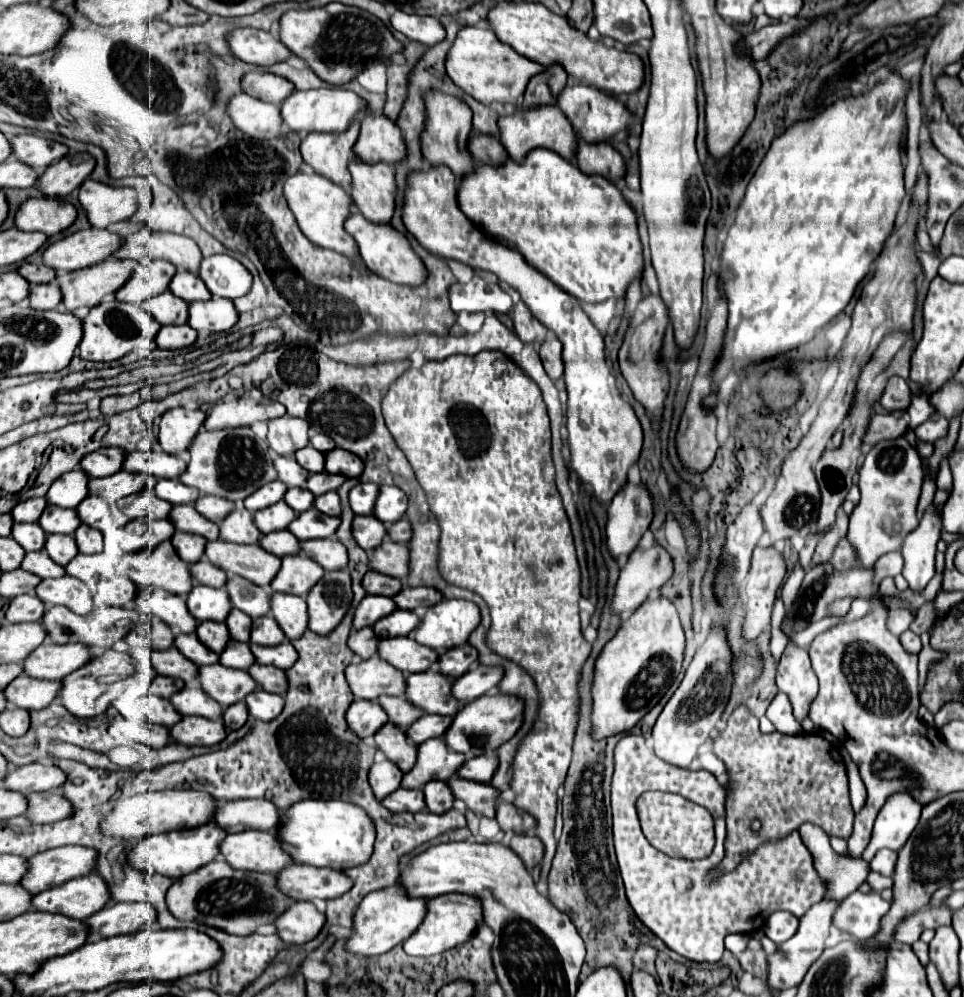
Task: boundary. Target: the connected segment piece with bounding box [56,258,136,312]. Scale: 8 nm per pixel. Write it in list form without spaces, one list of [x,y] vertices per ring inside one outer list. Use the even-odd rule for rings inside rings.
[[[108,258],[90,268],[58,274],[56,282],[62,288],[66,311],[98,306],[104,296],[116,294],[116,290],[124,286],[124,282],[132,276],[134,266],[134,260]]]

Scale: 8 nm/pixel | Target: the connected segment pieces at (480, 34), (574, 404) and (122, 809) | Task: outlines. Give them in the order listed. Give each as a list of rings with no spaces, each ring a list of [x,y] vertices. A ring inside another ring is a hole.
[[[466,26],[458,32],[458,38],[454,40],[448,52],[446,70],[448,70],[448,76],[454,80],[454,84],[460,86],[474,100],[486,106],[490,106],[492,102],[516,106],[530,78],[536,76],[538,72],[544,72],[546,68],[540,66],[538,62],[528,60],[526,56],[520,56],[508,44],[500,44],[498,36],[492,30]]]
[[[436,166],[412,172],[408,190],[404,194],[404,224],[430,254],[458,260],[472,266],[474,270],[494,272],[502,284],[514,288],[520,294],[530,312],[534,312],[534,316],[562,342],[564,380],[568,390],[568,468],[578,474],[582,484],[590,482],[594,486],[596,498],[608,504],[624,486],[628,468],[638,460],[642,448],[642,428],[632,406],[620,398],[616,378],[606,362],[604,338],[574,296],[560,290],[554,282],[550,282],[550,278],[546,278],[542,272],[536,272],[536,268],[530,268],[530,264],[522,260],[520,252],[512,252],[510,248],[498,244],[498,240],[486,236],[472,220],[468,220],[458,208],[456,194],[458,184],[450,168]]]
[[[198,790],[146,792],[146,794],[138,794],[118,802],[116,808],[102,820],[102,832],[106,836],[128,840],[128,838],[144,838],[150,834],[194,828],[210,822],[214,808],[218,808],[218,804],[208,792],[198,792]]]

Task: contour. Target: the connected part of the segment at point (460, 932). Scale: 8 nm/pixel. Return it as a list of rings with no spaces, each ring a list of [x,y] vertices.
[[[456,892],[436,896],[428,902],[428,914],[426,914],[424,922],[420,924],[420,928],[414,932],[414,936],[410,936],[404,942],[404,952],[410,956],[442,954],[450,948],[456,948],[456,946],[468,942],[482,922],[484,922],[482,904],[474,896],[464,896],[464,894],[456,894]]]

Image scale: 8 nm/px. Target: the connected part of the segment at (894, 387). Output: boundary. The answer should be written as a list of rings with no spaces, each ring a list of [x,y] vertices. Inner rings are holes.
[[[898,378],[896,382],[894,382],[894,380],[888,382],[886,392],[884,392],[880,404],[882,404],[888,412],[894,412],[894,410],[906,410],[906,408],[910,406],[910,400],[912,400],[912,396],[910,396],[908,384]]]

